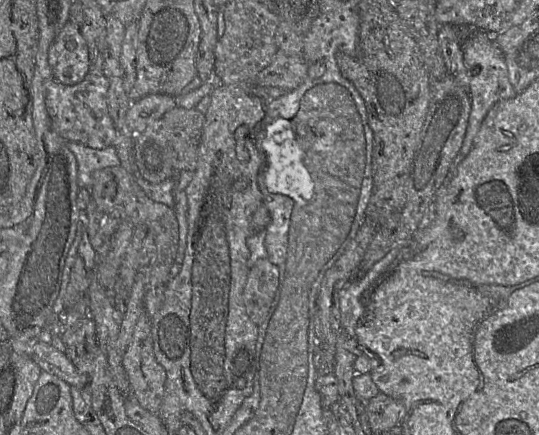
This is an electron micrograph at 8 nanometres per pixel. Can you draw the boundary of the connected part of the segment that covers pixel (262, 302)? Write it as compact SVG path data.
M268 258L259 259L250 269L243 291L246 313L251 321L259 326L266 318L279 285L279 270Z

